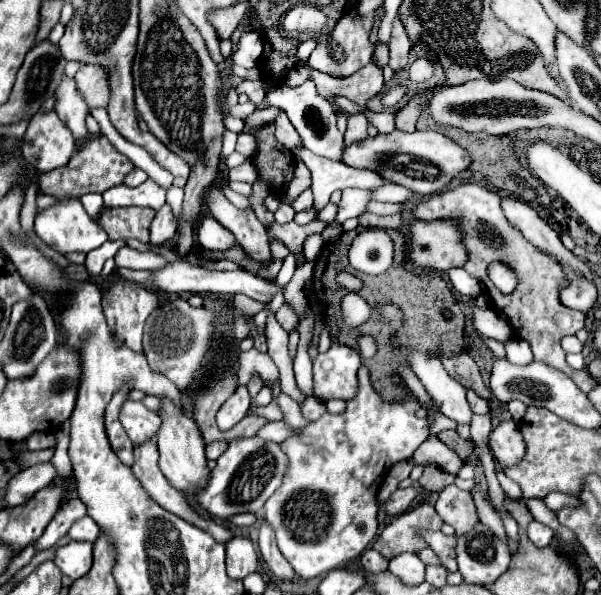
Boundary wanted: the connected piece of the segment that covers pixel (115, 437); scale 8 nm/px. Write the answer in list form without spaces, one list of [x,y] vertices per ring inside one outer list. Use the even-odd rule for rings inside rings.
[[[128,387],[120,389],[108,403],[104,413],[104,425],[106,425],[106,435],[108,435],[112,451],[118,455],[120,461],[124,461],[126,465],[132,465],[132,441],[128,439],[128,435],[124,433],[124,427],[118,421],[120,405],[126,401],[126,391]]]

